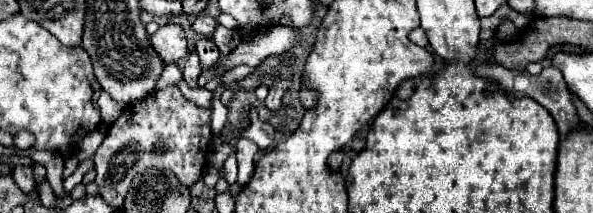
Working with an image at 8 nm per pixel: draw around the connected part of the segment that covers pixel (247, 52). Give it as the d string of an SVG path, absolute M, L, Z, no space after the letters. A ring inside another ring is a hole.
M273 26L267 28L263 32L259 32L257 36L251 38L251 42L241 42L237 48L233 48L223 60L221 64L229 70L241 64L247 64L251 68L259 66L261 60L265 56L271 54L285 54L287 50L295 48L301 40L301 32L289 26Z

